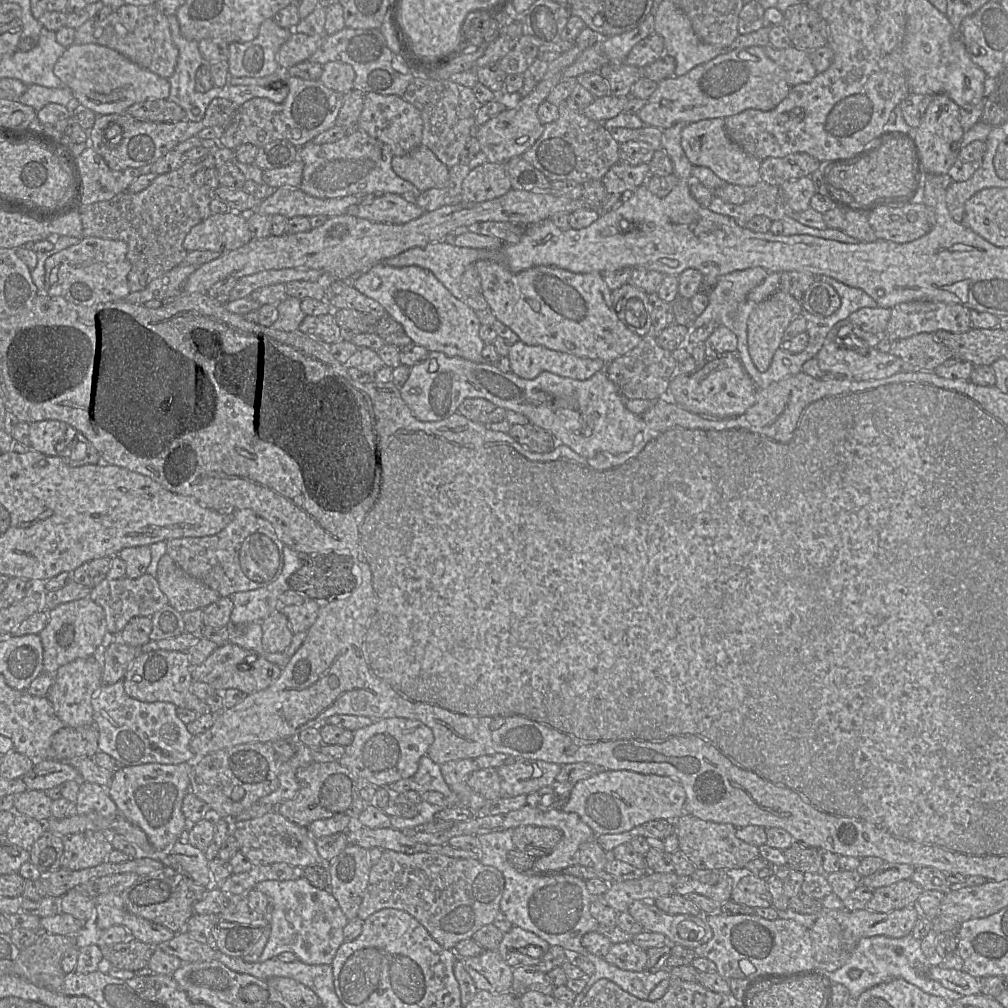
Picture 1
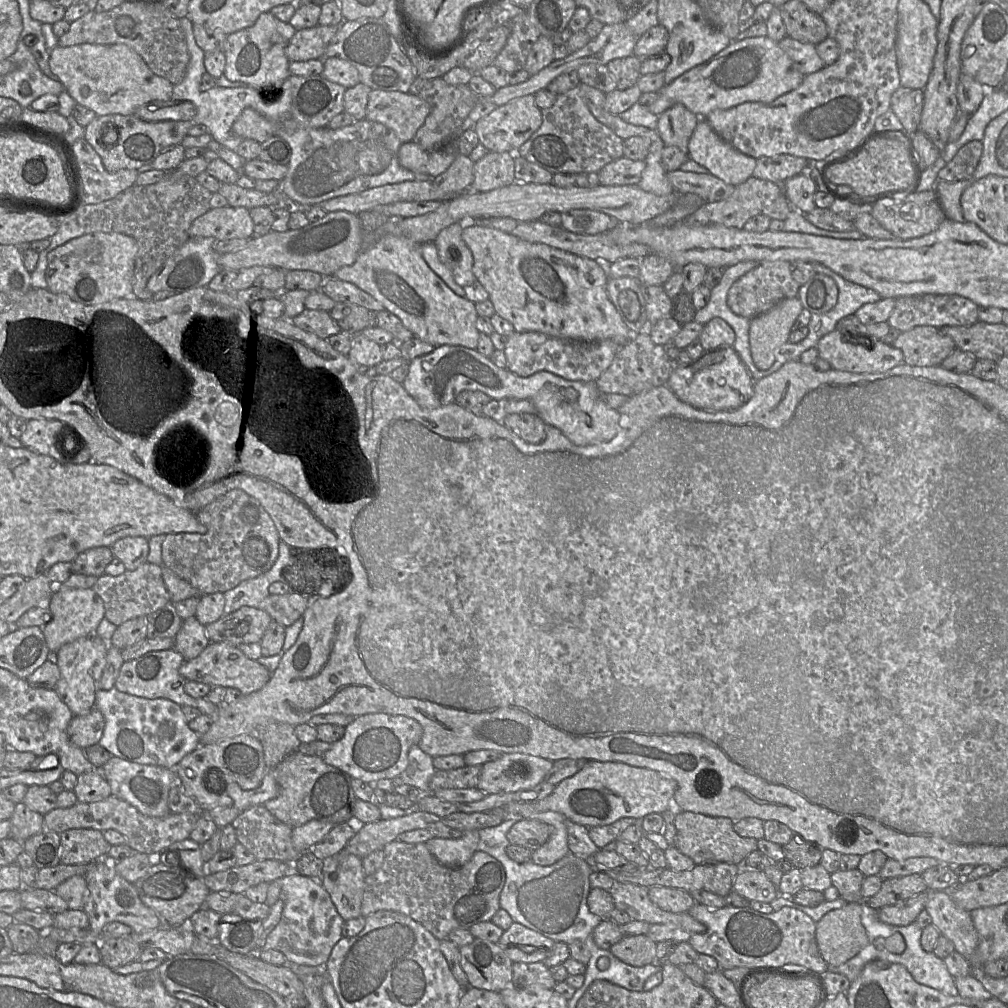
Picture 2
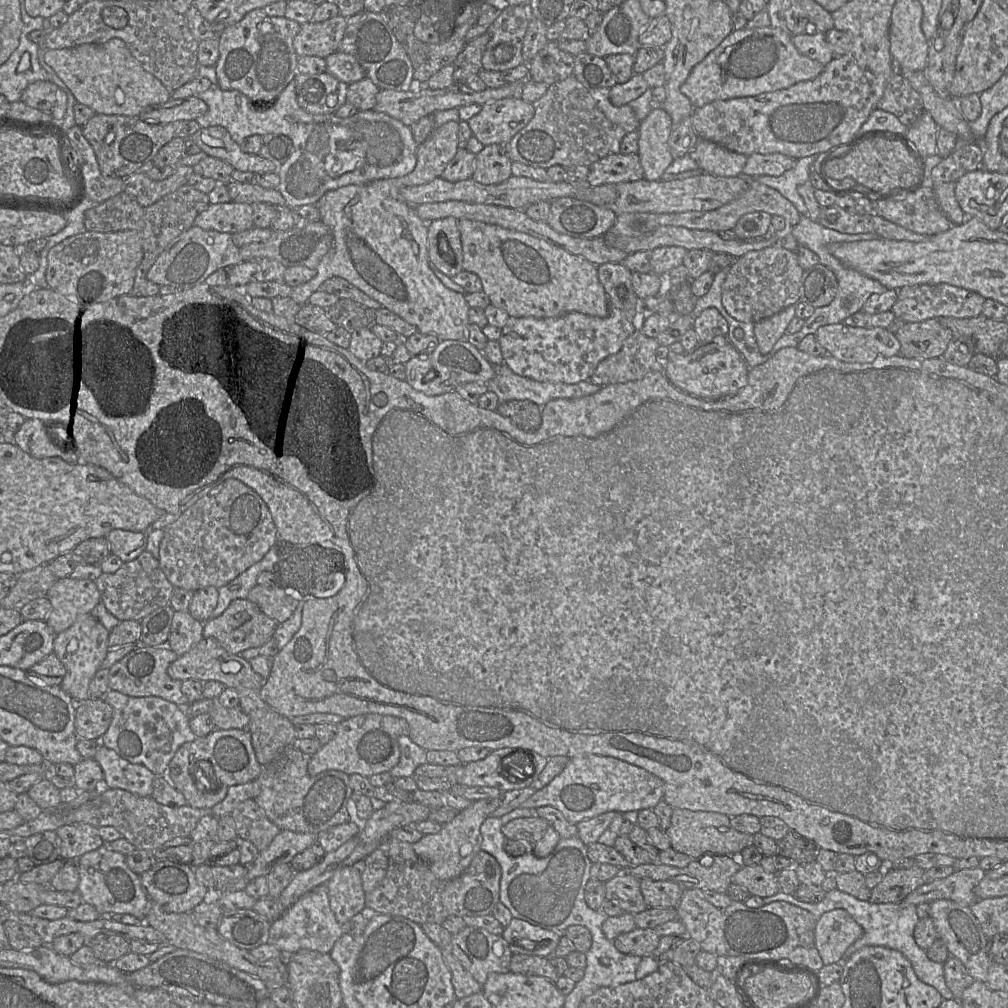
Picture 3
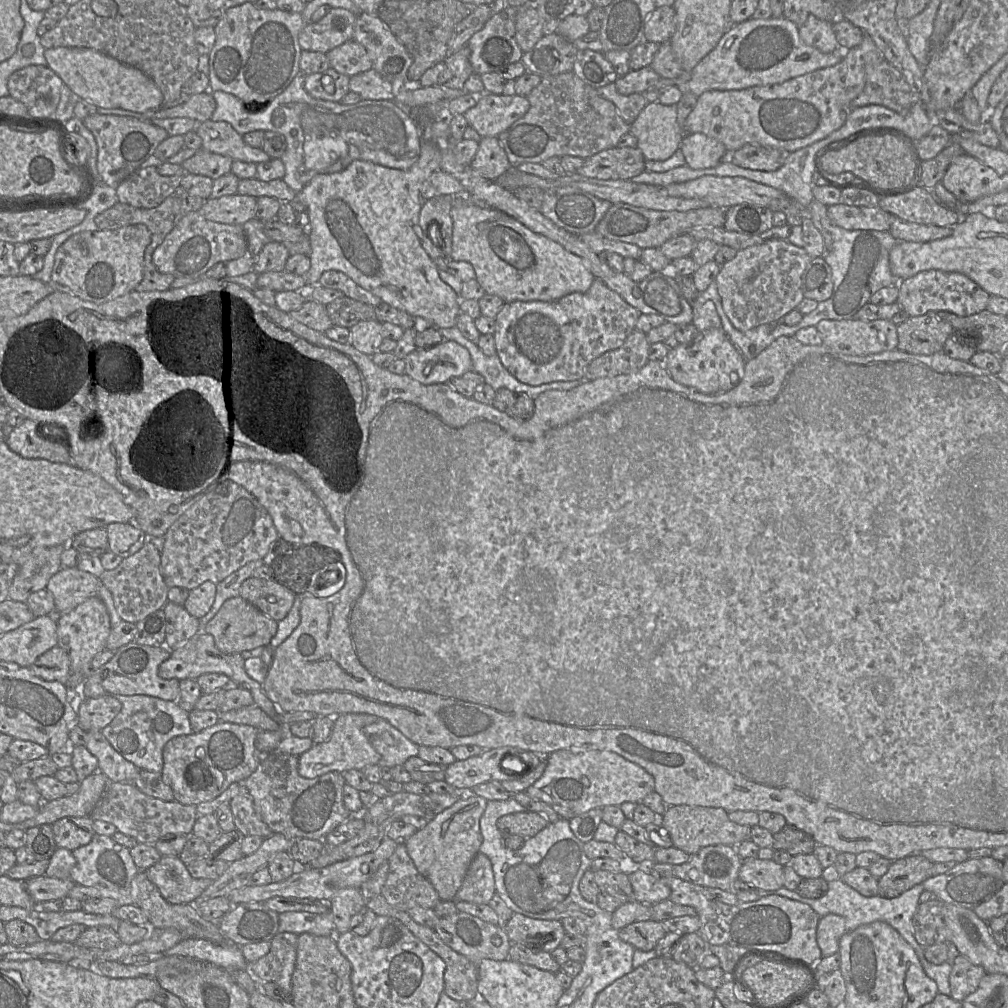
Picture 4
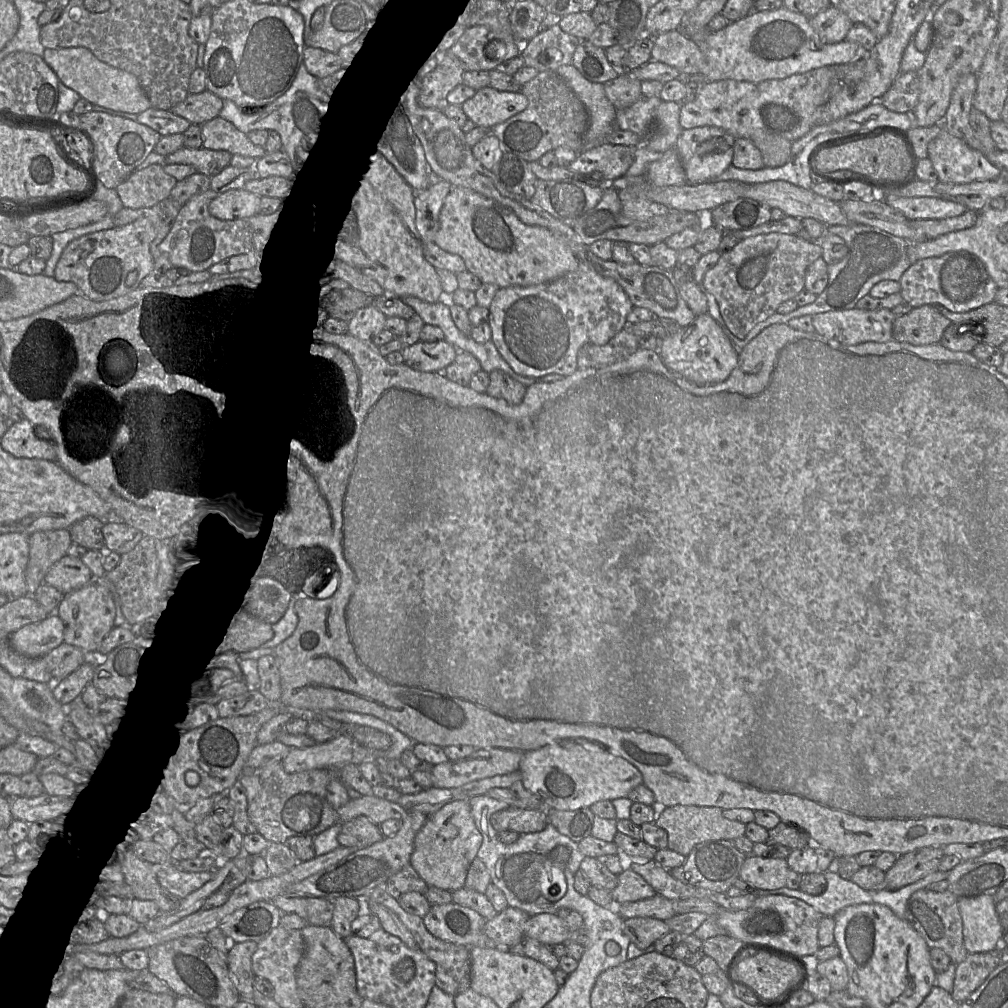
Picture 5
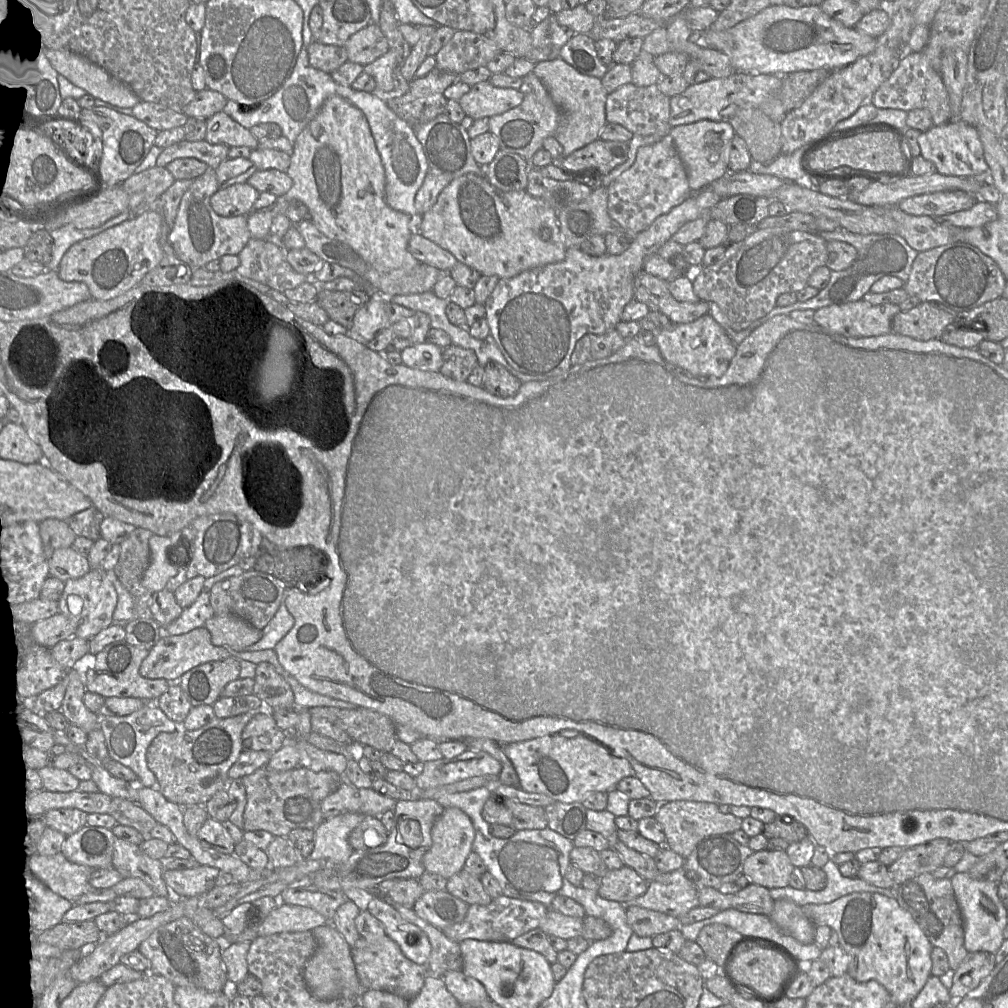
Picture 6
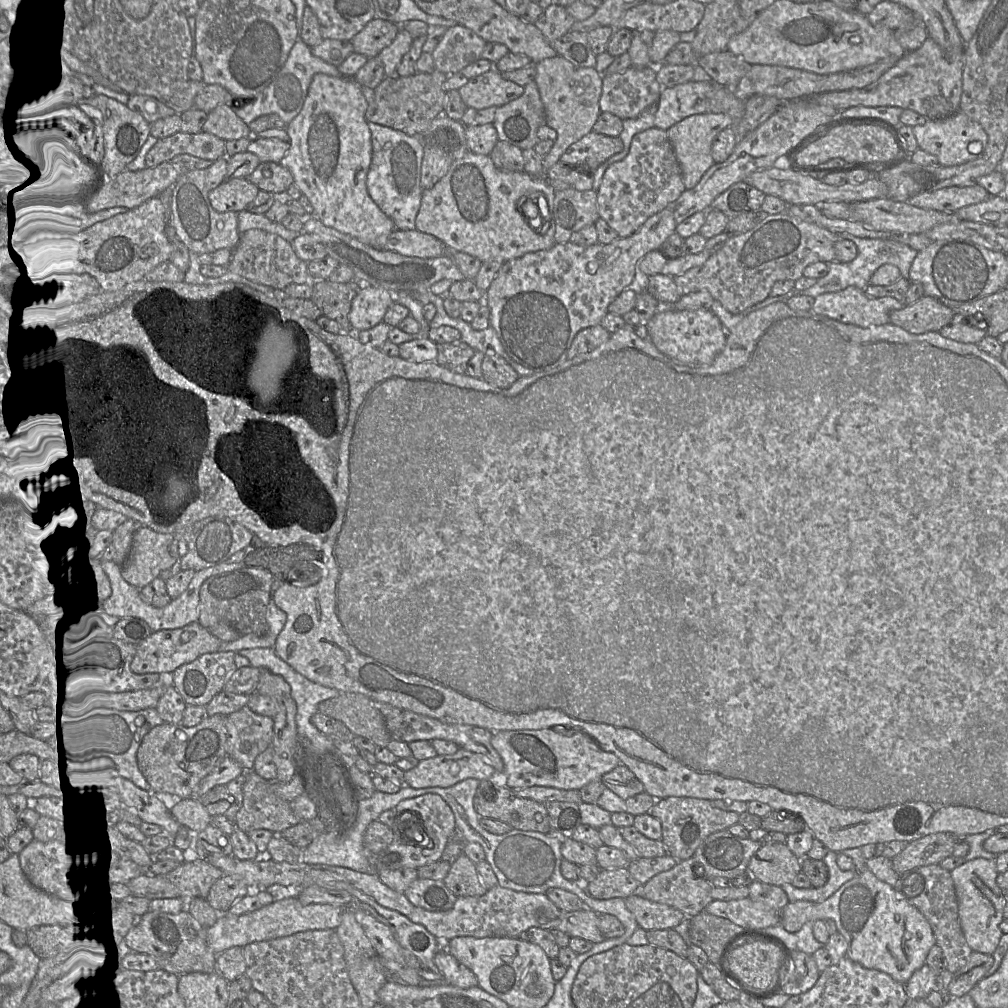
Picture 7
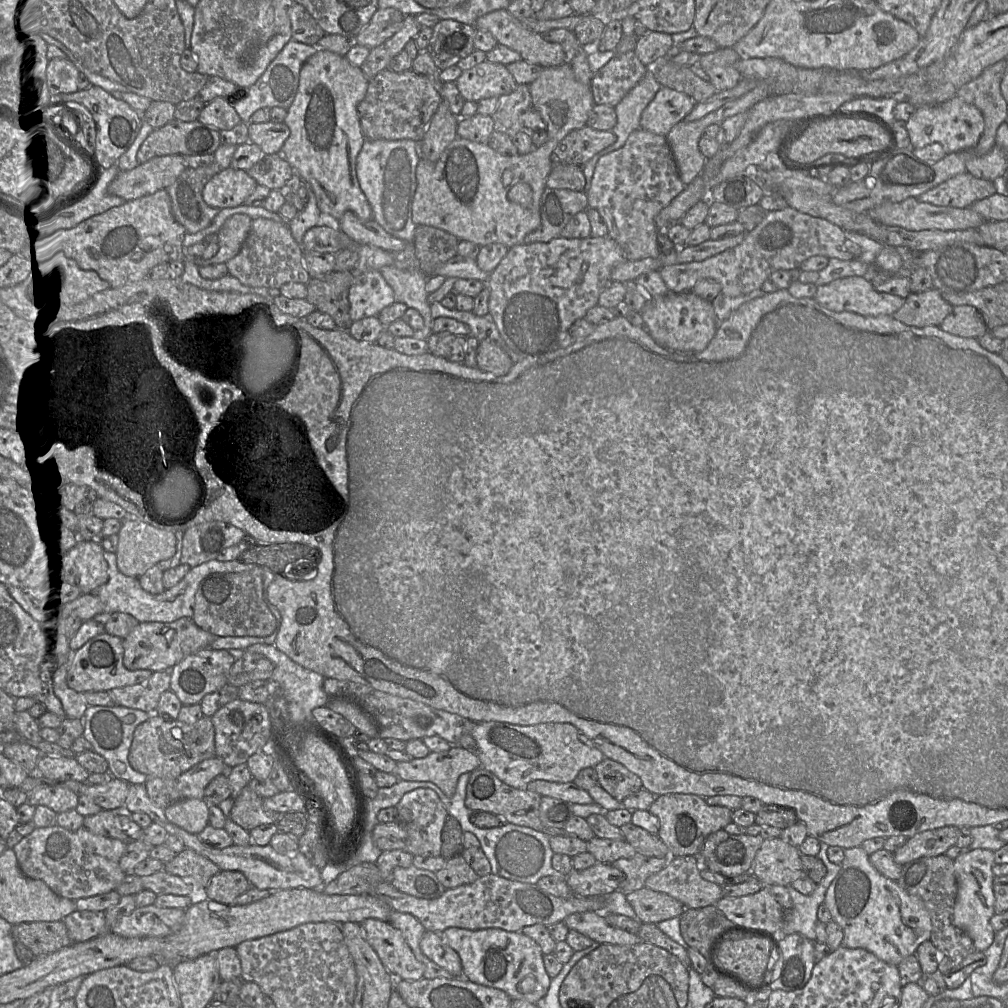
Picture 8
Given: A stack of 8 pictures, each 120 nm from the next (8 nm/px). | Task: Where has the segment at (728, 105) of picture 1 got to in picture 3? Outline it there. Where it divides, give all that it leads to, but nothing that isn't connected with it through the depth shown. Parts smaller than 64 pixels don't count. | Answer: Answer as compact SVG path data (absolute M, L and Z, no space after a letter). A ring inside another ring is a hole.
M743 28L733 30L706 58L697 64L682 84L681 92L689 98L694 108L700 108L717 100L757 96L767 92L786 89L794 84L816 78L825 66L801 54L785 28Z

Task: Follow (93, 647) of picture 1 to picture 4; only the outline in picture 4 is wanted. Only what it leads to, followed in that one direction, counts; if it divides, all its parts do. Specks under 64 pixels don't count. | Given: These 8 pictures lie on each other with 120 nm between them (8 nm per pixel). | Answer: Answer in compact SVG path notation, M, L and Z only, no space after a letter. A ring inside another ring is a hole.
M62 567L50 578L46 587L54 597L54 615L63 615L91 596L97 595L99 586L99 577L78 567Z

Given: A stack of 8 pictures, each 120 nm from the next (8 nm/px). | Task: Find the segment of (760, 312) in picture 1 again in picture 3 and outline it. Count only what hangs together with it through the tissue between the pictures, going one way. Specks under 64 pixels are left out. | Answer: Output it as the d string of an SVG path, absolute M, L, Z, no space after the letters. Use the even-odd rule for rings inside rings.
M793 304L769 318L755 323L754 334L763 355L768 355L776 342L787 333L787 327L795 315L796 304Z

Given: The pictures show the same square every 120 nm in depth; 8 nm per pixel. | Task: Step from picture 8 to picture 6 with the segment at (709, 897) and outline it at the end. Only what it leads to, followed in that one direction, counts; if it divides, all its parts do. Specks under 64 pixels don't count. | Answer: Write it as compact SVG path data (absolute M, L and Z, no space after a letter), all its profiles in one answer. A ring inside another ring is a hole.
M679 869L670 873L661 873L655 880L648 882L646 893L625 903L625 908L634 905L681 918L699 906L698 892L699 888L687 877L685 870Z

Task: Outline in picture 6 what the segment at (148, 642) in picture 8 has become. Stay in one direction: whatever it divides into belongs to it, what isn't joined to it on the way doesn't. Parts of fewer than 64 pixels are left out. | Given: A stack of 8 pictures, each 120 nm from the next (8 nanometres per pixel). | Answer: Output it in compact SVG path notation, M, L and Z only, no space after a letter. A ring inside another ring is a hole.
M198 627L180 635L162 635L156 644L149 649L147 657L139 668L140 675L149 679L165 679L168 683L178 682L181 676L190 669L211 661L224 660L235 651L211 642L210 632L206 627Z

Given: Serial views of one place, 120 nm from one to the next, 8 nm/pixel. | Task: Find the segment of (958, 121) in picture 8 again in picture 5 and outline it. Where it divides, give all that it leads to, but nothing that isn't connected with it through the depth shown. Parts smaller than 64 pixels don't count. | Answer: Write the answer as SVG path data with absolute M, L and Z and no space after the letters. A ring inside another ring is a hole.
M942 130L936 138L929 142L927 151L928 158L937 172L938 181L966 184L1002 178L1002 170L992 164L981 151L972 149L946 130Z

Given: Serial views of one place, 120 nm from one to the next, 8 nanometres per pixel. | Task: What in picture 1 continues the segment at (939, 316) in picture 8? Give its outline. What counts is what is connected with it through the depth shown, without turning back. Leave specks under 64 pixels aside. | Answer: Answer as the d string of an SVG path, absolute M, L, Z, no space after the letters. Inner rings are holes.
M919 333L896 340L891 354L903 361L903 371L934 371L939 365L954 357L949 348L932 333Z

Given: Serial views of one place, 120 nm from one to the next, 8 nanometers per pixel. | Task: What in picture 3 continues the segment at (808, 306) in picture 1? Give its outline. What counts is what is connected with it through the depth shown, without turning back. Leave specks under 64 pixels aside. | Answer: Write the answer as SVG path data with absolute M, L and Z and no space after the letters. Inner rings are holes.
M822 263L804 270L800 301L819 308L830 304L836 296L838 282L835 274Z

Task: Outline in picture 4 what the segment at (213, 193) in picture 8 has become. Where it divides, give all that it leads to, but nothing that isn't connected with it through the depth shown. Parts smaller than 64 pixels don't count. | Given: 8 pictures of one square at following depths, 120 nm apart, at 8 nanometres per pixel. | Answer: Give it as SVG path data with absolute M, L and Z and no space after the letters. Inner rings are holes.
M236 193L206 199L199 212L213 222L243 226L255 218L256 202L256 197Z

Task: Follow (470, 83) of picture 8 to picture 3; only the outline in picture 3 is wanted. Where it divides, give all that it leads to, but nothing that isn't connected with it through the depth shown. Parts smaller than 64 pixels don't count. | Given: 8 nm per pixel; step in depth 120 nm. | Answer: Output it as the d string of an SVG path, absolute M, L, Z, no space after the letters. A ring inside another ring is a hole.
M508 97L482 105L480 112L470 118L467 123L472 134L484 145L506 145L533 118L534 106L522 98Z

